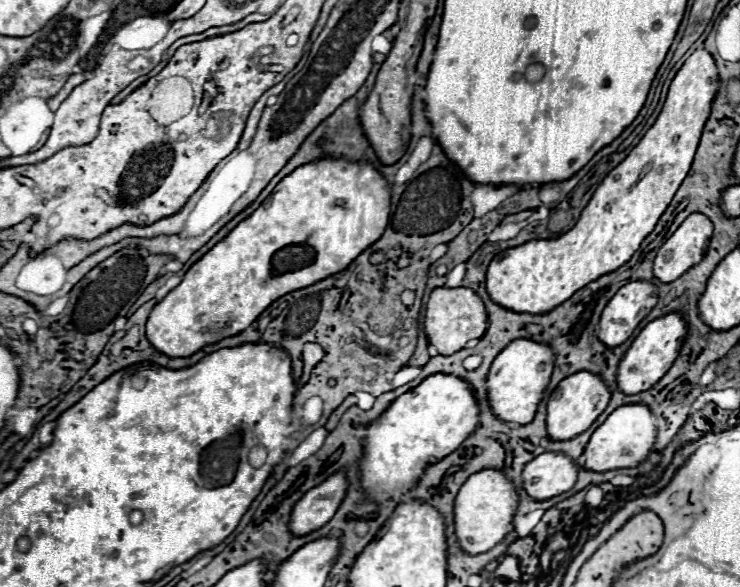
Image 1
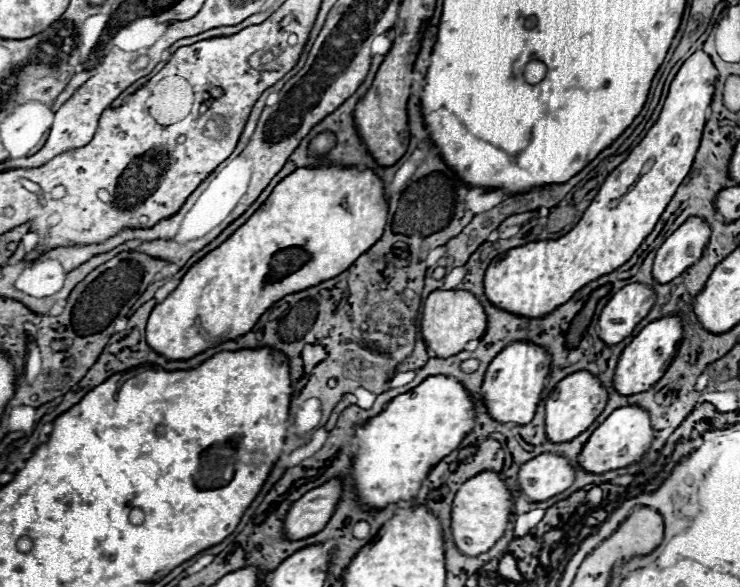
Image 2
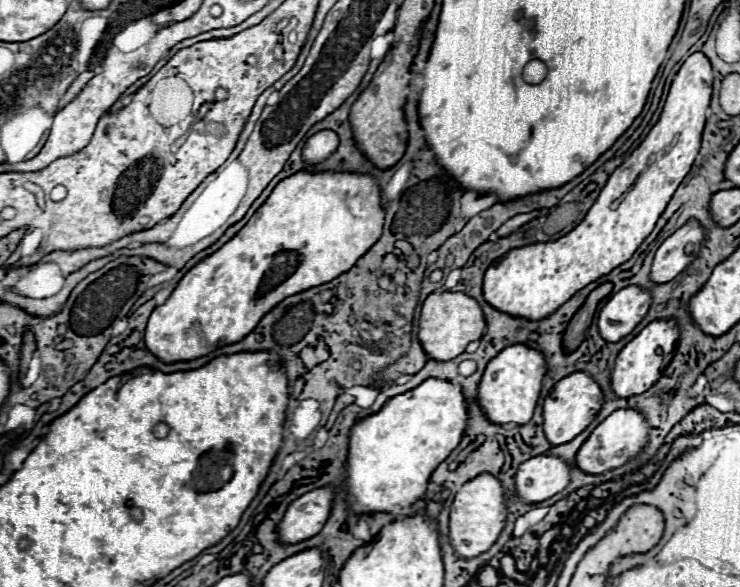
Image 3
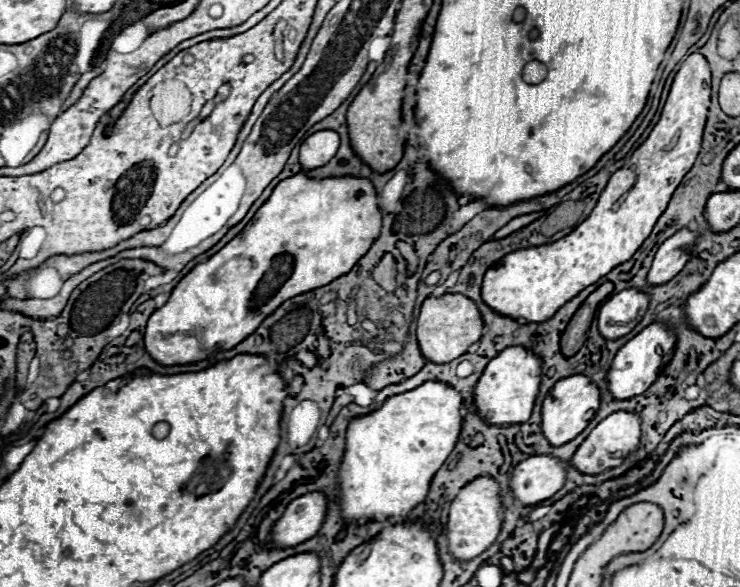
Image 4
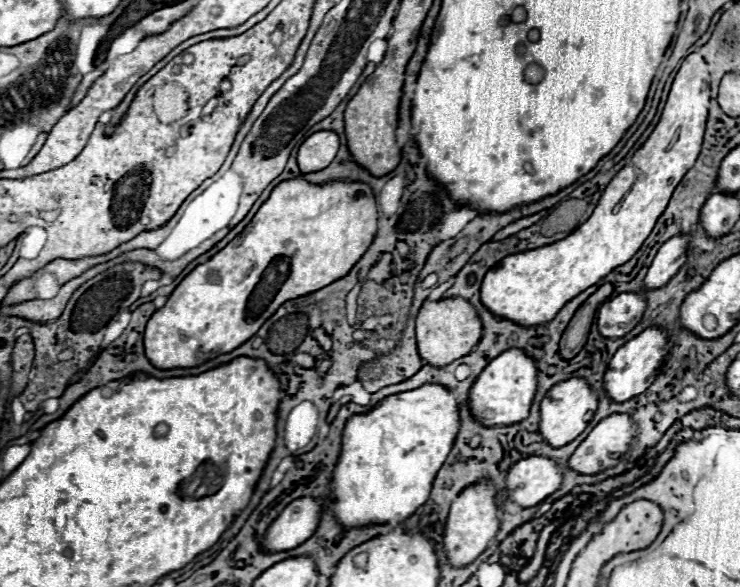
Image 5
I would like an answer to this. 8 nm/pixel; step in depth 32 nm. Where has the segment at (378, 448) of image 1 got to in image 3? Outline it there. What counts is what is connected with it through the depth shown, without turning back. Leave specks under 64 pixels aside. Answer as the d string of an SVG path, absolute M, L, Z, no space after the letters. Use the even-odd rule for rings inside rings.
M428 378L420 386L390 398L380 412L356 422L350 432L350 454L344 484L352 512L400 514L424 492L436 466L460 444L468 428L468 400L460 386Z

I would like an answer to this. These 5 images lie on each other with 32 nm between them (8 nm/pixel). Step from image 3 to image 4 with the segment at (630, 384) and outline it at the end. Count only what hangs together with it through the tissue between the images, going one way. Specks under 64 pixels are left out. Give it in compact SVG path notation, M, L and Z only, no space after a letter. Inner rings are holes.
M654 322L654 324L646 326L638 336L634 336L630 342L626 342L618 350L618 354L612 362L612 368L608 372L608 388L614 394L614 398L624 400L624 398L644 394L644 390L648 390L652 386L652 382L656 382L662 368L670 362L670 358L666 358L666 356L672 354L674 344L676 344L676 332L664 322Z

